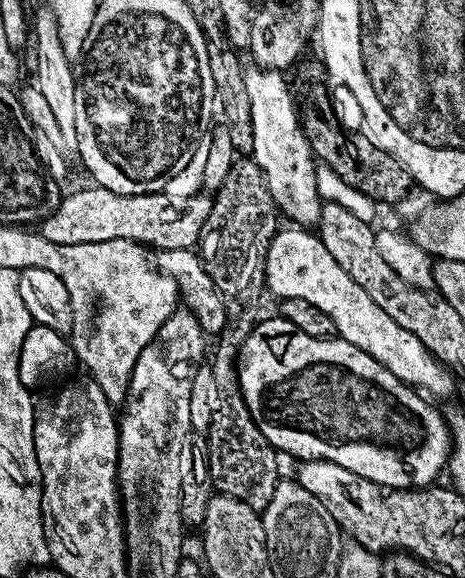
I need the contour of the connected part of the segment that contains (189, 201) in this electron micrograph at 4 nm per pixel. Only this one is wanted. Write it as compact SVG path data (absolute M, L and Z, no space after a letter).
M97 185L81 188L78 192L62 195L61 205L48 218L40 221L39 231L47 242L56 244L86 244L117 240L135 241L155 250L193 248L199 241L203 226L210 213L212 199L203 192L187 197L170 198L164 192L149 192L146 195L119 195Z

